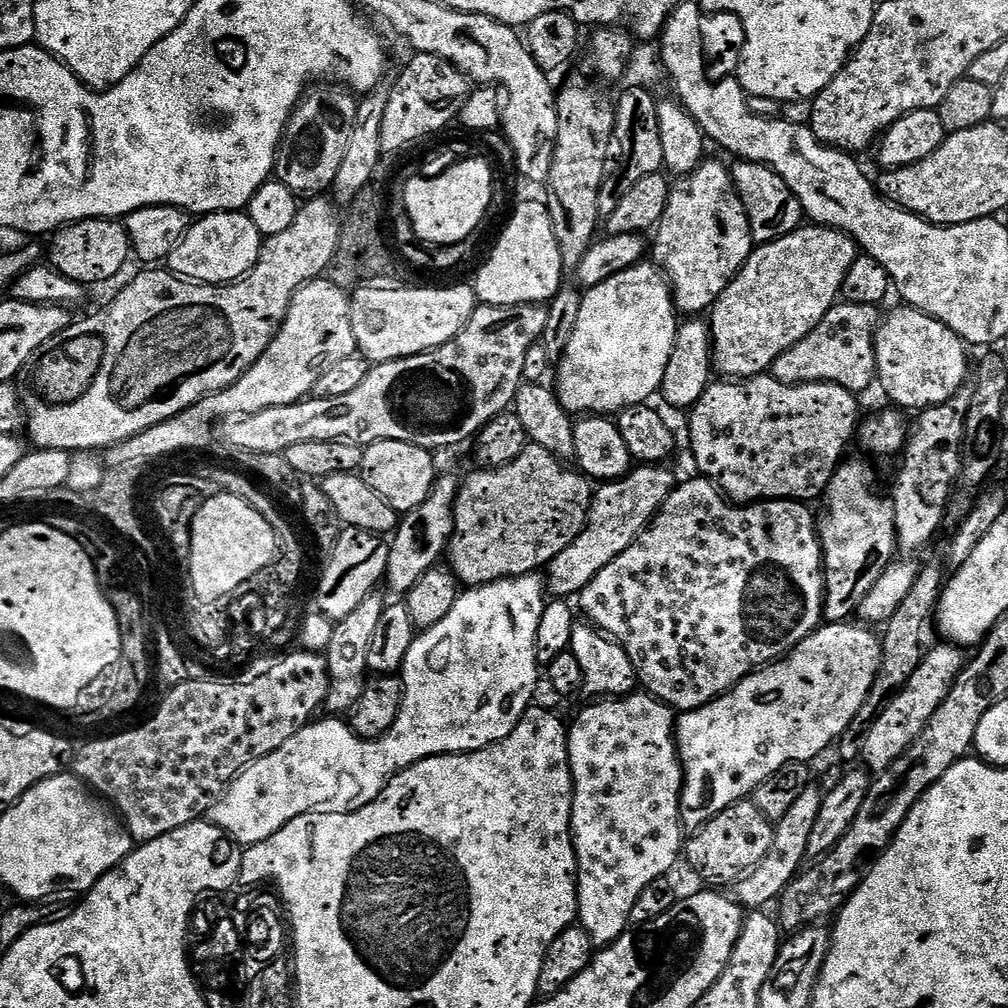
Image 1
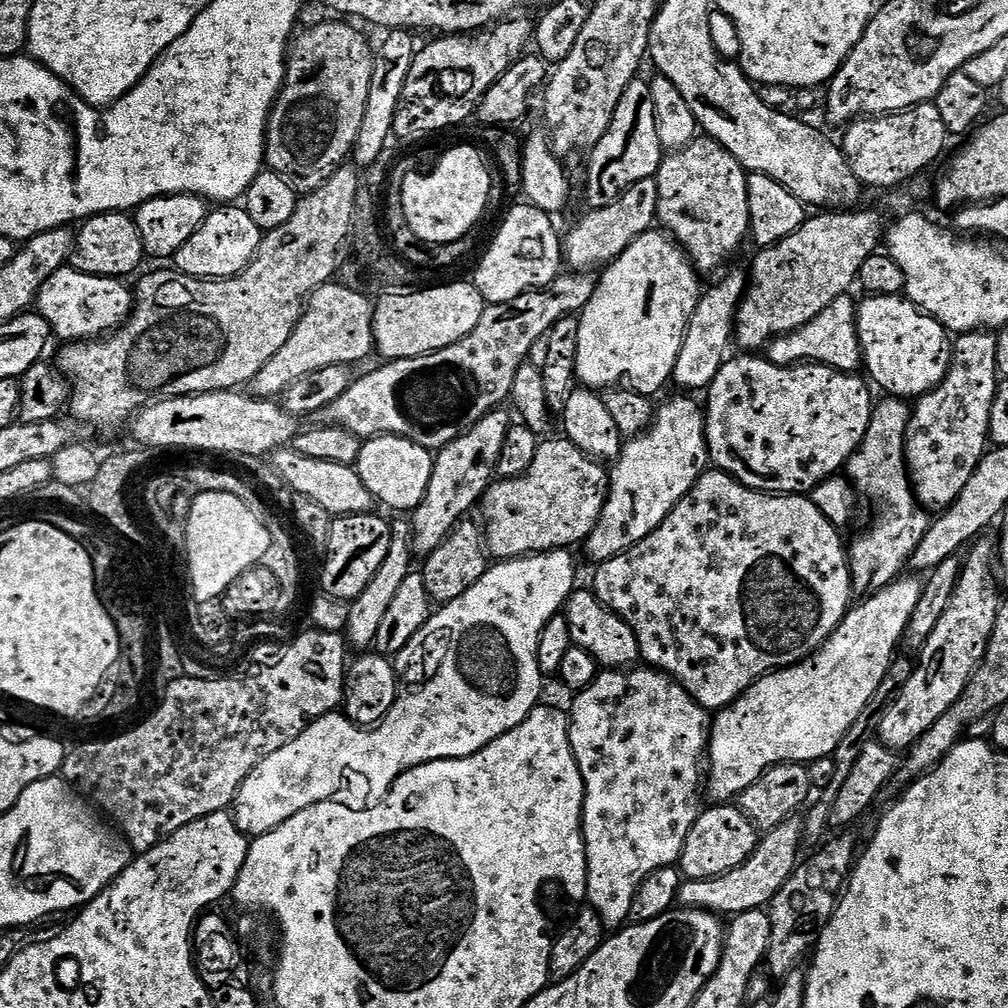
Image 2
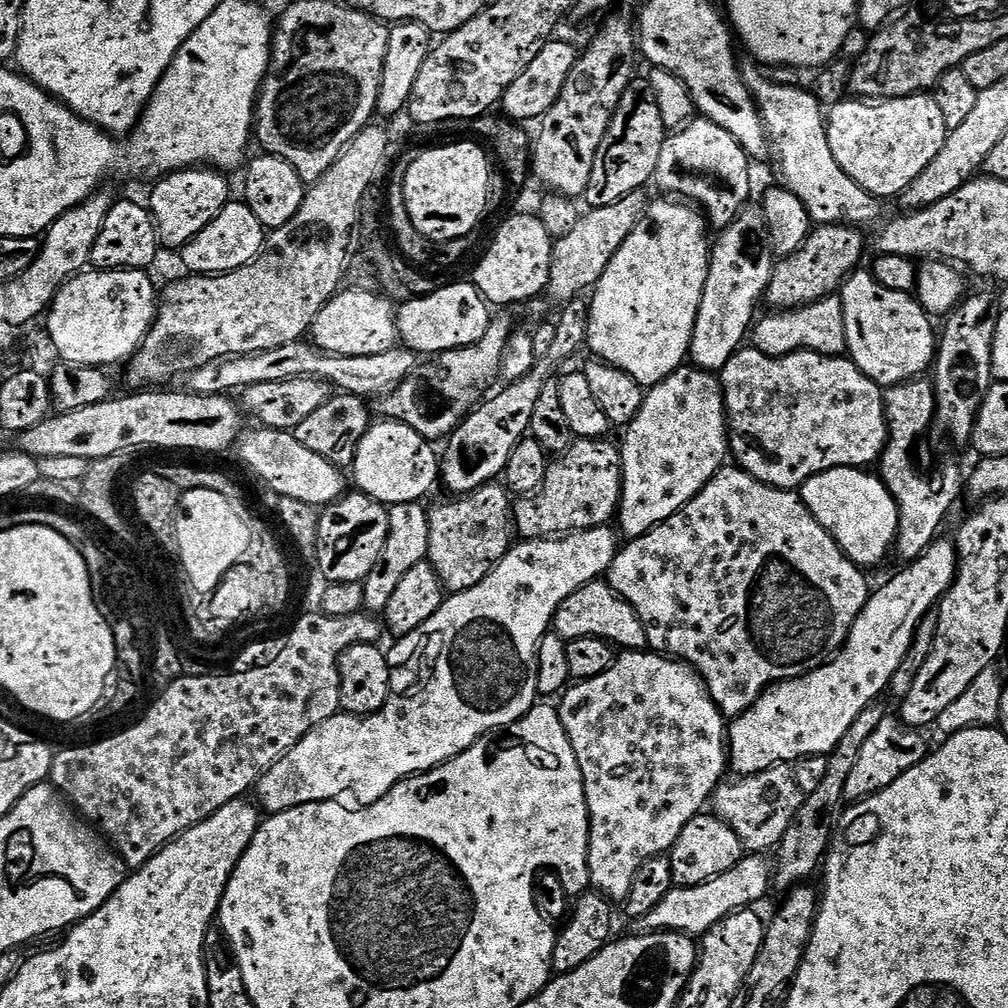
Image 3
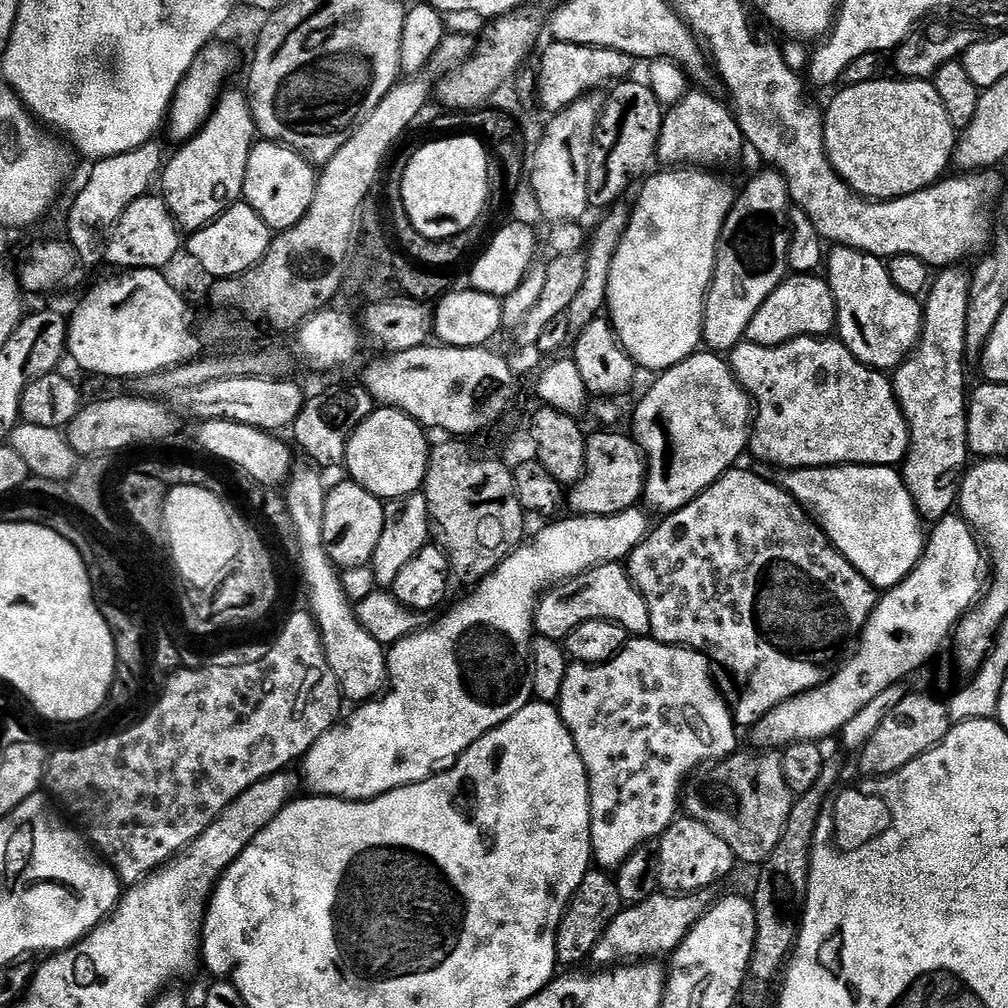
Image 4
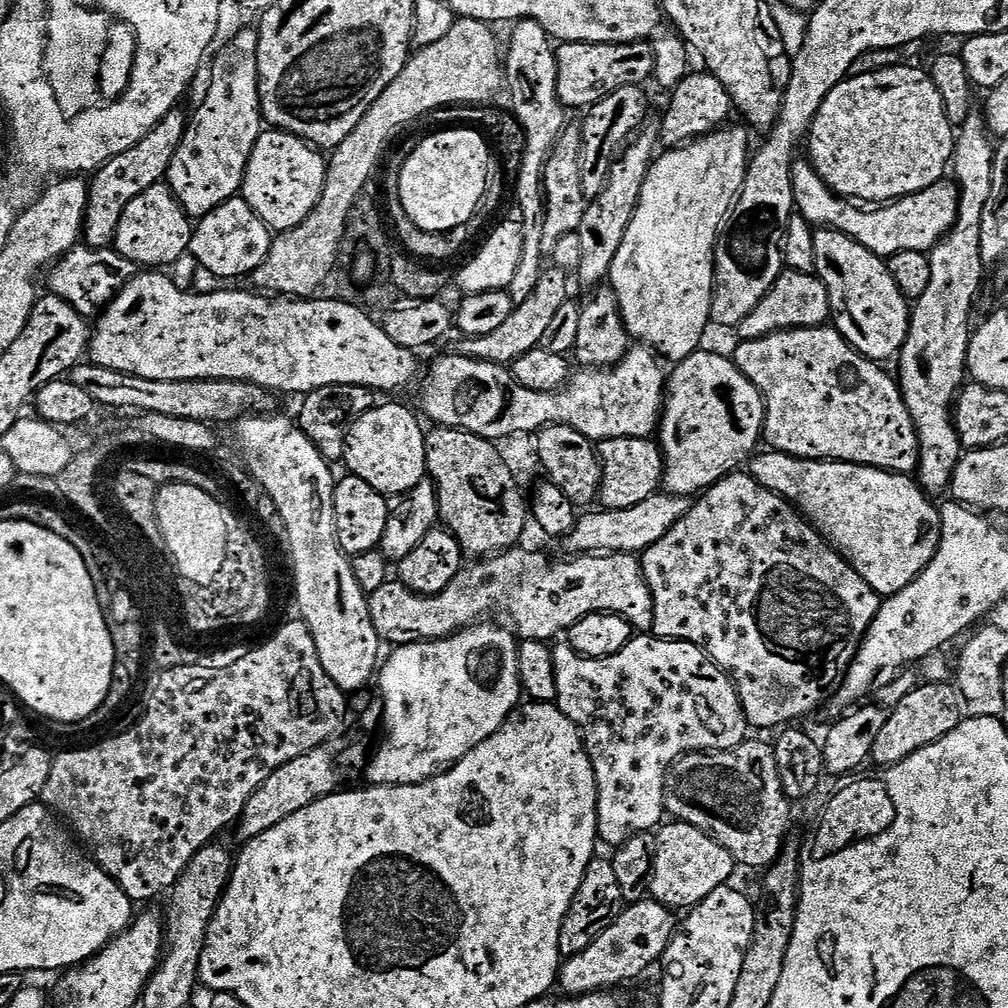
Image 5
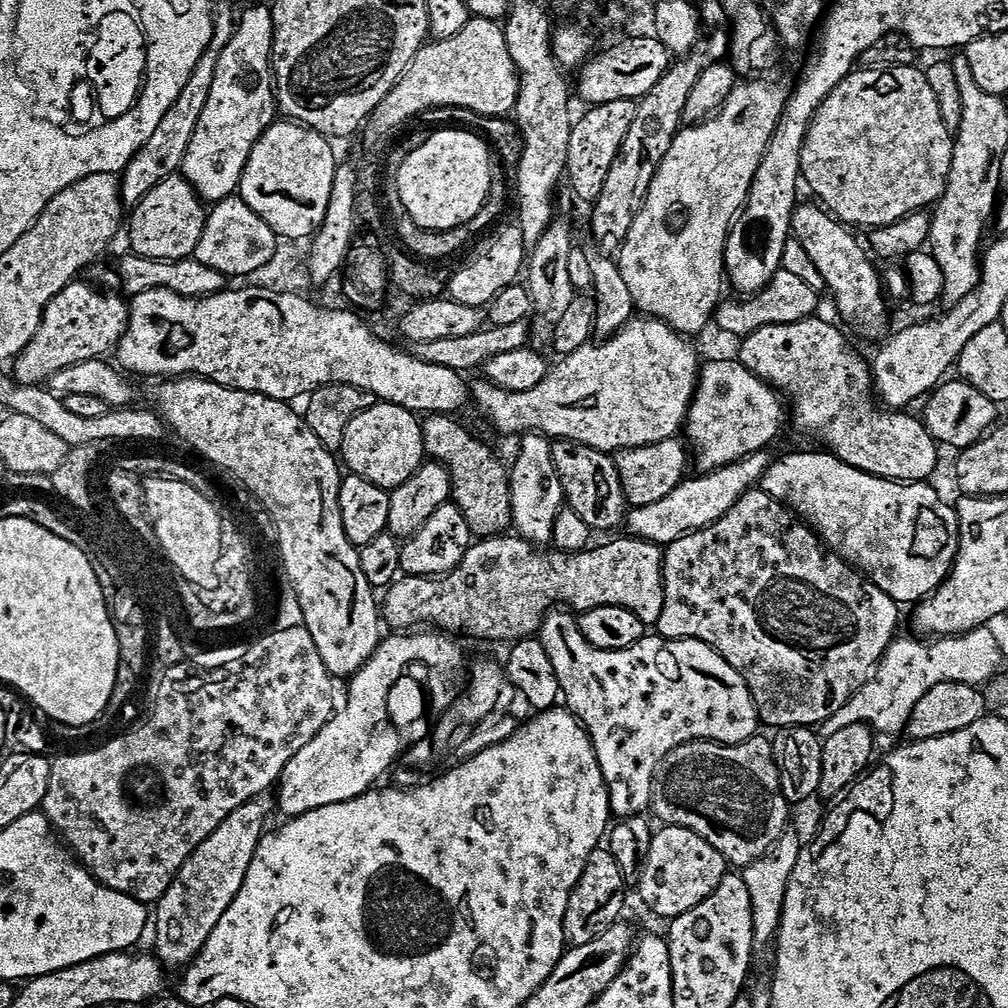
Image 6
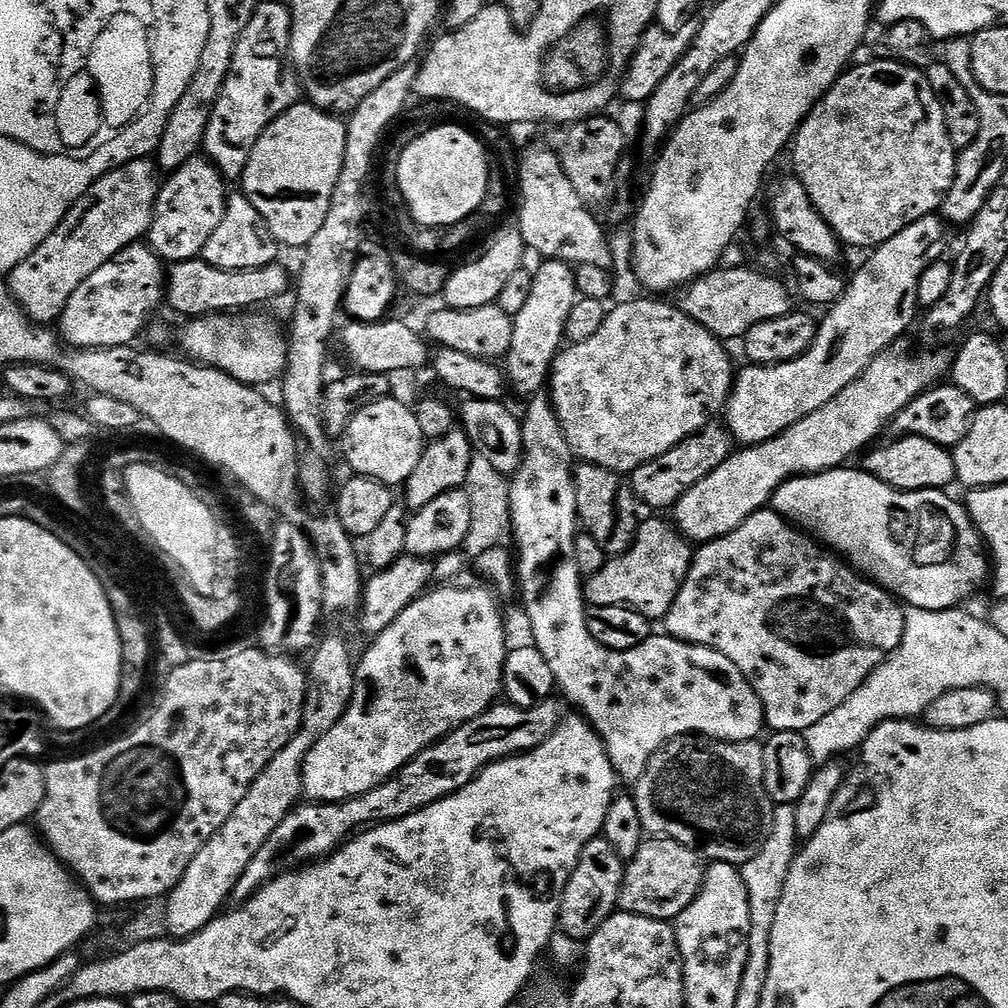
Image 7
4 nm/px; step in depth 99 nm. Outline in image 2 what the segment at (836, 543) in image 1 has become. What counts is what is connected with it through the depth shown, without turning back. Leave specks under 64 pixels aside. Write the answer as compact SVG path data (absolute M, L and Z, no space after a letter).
M884 398L877 403L872 410L870 426L866 430L866 438L862 438L860 448L848 459L846 476L853 489L861 497L864 496L896 496L896 512L888 508L872 524L869 532L864 532L847 549L848 569L852 575L852 594L856 598L867 598L887 588L889 584L896 583L903 568L909 567L914 550L918 550L918 542L928 533L930 516L921 508L916 496L912 493L912 481L908 478L908 463L904 461L904 443L906 442L906 430L912 417L912 408L909 401L904 398Z

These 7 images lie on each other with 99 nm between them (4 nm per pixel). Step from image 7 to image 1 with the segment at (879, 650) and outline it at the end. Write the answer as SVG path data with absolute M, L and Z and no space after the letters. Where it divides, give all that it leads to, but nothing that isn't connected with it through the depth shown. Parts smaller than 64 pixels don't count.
M695 478L677 483L664 505L652 517L647 528L610 566L606 566L589 584L578 593L579 611L585 612L587 619L601 632L608 633L630 654L634 662L639 687L648 695L668 704L677 713L693 712L706 706L719 696L724 696L738 682L742 682L757 668L787 656L793 648L803 642L808 635L821 627L824 620L824 552L820 548L818 520L807 503L798 500L762 500L737 506L729 500L711 480Z

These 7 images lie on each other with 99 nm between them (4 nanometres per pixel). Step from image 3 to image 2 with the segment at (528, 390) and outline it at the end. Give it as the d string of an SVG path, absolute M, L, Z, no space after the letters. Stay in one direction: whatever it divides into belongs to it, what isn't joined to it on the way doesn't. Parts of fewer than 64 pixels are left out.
M504 410L487 412L468 432L435 453L430 474L430 486L417 508L410 513L412 525L412 551L417 557L426 558L446 538L461 520L469 515L472 507L483 501L488 485L497 475L498 458L506 442L510 419Z

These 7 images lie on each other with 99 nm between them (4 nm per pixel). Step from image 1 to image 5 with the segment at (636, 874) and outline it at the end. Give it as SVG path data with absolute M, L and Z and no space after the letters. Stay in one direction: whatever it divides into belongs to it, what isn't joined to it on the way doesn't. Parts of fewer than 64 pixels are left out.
M636 634L618 654L601 660L580 656L567 642L560 642L552 648L552 657L556 667L554 703L574 722L594 766L598 790L596 835L603 843L605 840L619 846L634 834L661 827L666 816L664 783L675 760L691 752L725 752L746 739L746 721L736 685L727 672L690 642Z

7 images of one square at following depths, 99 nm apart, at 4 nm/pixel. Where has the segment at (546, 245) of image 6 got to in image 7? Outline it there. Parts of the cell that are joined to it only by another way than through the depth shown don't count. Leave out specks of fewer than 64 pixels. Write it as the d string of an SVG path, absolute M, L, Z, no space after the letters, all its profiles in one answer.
M551 258L545 261L540 269L537 267L533 271L530 298L526 298L522 310L518 310L512 321L514 338L510 338L510 350L506 357L507 383L511 391L513 388L523 398L537 395L543 389L540 387L549 383L552 363L565 343L566 318L570 318L570 310L574 310L574 302L578 298L573 265Z

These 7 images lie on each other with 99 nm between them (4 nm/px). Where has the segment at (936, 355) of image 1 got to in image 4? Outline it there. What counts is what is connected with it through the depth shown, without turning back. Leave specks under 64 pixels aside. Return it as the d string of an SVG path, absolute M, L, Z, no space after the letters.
M836 246L826 256L826 279L836 303L836 328L840 343L846 345L863 364L877 370L895 370L908 359L920 342L920 331L924 328L922 304L917 297L907 296L894 286L885 261L858 248Z

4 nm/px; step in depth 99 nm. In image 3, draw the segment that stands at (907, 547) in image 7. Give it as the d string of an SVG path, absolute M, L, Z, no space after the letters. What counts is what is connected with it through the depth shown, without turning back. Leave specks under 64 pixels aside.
M835 468L834 470L826 470L822 474L814 474L811 476L801 488L798 489L798 495L803 504L810 510L810 514L814 514L814 518L818 523L820 523L827 532L829 532L832 537L836 539L836 545L839 546L841 550L848 557L852 559L861 569L869 570L875 564L880 564L884 559L887 558L888 552L890 556L890 549L896 543L896 535L898 534L898 522L900 521L900 515L898 514L898 506L896 505L896 497L890 494L890 490L886 485L880 481L879 475L870 473L871 471L865 470L864 468Z

